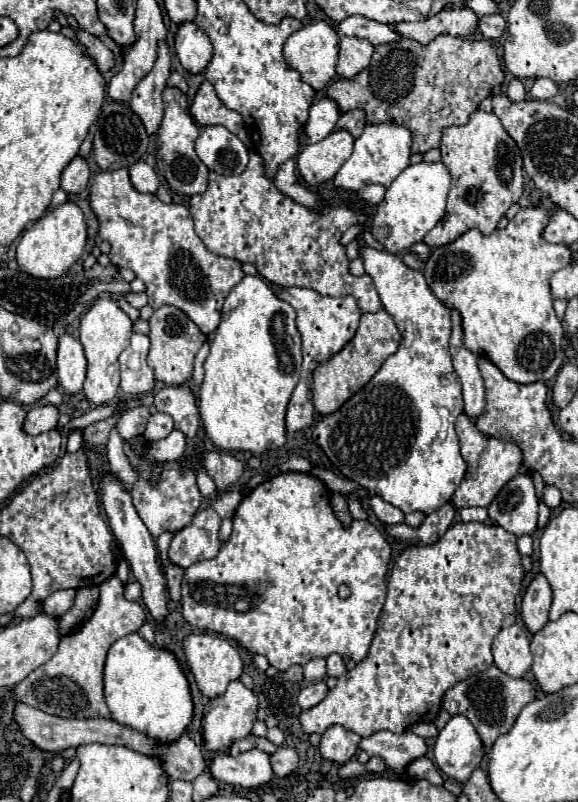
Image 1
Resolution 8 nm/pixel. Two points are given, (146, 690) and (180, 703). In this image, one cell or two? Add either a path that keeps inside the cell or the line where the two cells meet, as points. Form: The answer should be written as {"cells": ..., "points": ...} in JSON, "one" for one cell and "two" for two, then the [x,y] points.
{"cells":"one","points":[[163,687]]}

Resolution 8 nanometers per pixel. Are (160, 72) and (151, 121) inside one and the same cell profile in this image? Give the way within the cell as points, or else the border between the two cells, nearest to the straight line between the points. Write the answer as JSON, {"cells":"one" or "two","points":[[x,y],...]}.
{"cells":"one","points":[[155,114]]}

